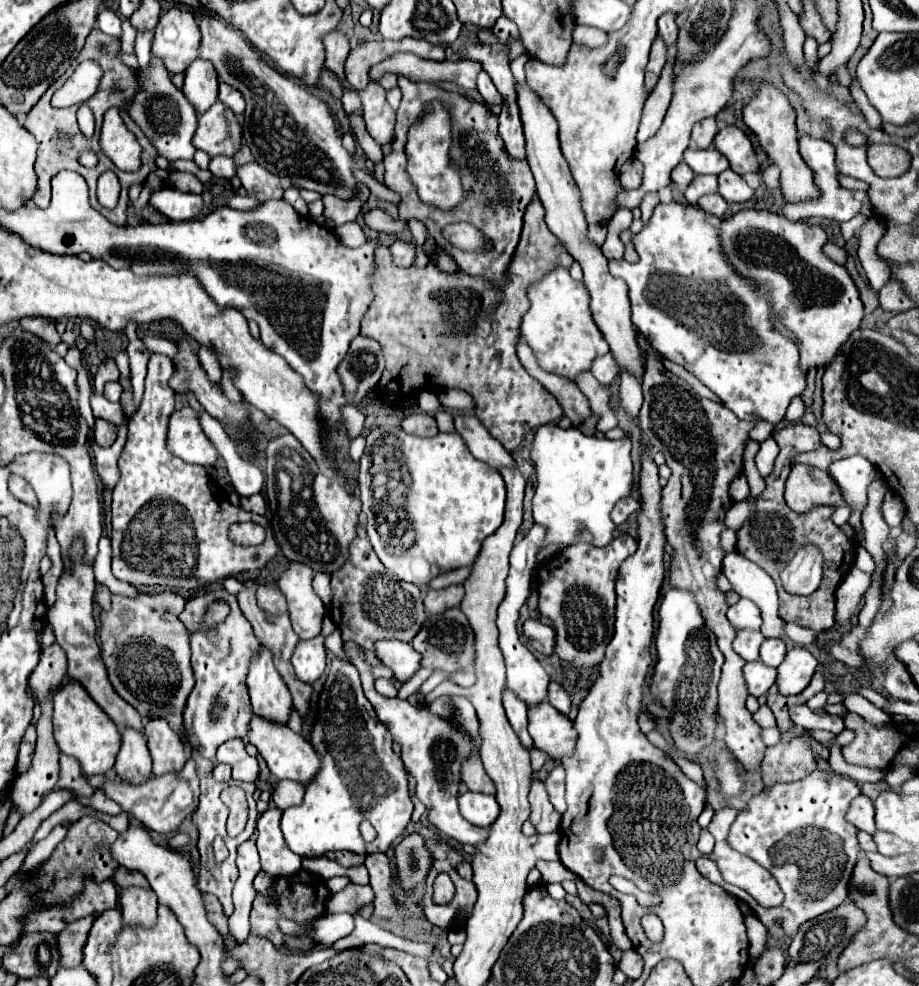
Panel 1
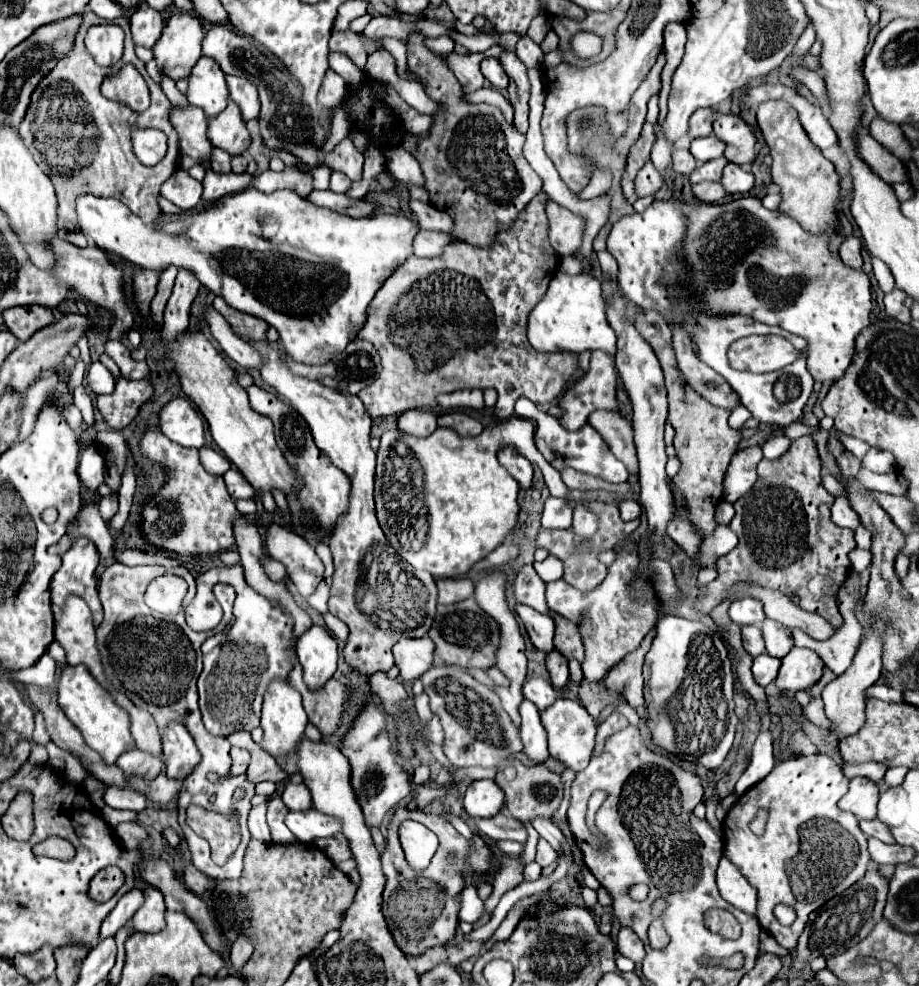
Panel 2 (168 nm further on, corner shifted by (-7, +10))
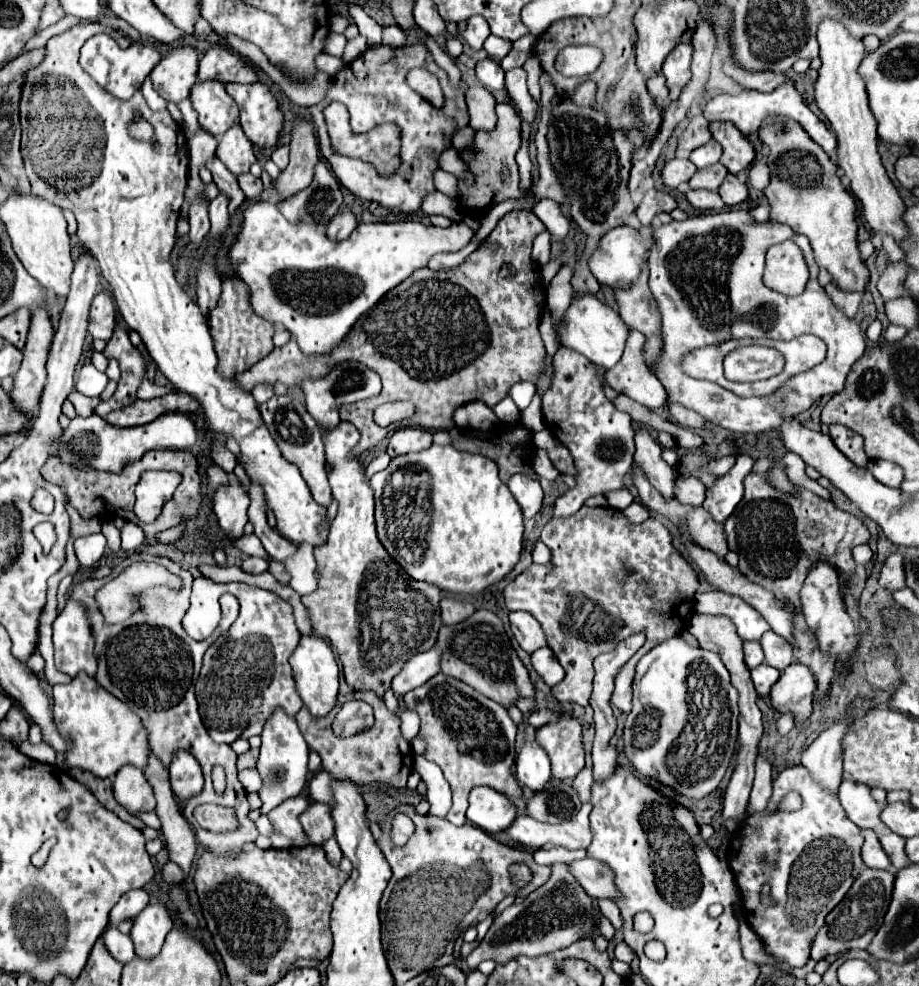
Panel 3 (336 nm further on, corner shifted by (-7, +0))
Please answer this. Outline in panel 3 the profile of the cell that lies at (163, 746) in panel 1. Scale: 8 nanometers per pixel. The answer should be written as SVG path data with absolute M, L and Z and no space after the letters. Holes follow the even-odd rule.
M185 751L175 753L173 763L169 767L169 775L171 775L171 789L181 801L201 793L203 773L201 773L201 765L191 753Z

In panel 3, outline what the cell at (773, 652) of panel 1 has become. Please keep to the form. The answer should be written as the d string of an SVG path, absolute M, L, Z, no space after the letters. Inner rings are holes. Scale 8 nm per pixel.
M767 631L761 637L761 647L765 653L765 663L779 669L779 671L783 671L793 659L791 657L791 645L773 631Z

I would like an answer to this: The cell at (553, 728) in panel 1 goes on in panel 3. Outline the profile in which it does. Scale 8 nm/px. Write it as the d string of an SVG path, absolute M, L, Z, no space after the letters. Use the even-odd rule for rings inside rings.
M563 715L555 723L537 729L537 745L547 751L551 759L551 775L555 779L573 779L585 765L585 751L581 741L581 723Z

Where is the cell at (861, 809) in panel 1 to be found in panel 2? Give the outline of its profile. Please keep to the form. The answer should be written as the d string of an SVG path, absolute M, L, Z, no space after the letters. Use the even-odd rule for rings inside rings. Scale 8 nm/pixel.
M855 777L849 783L847 795L841 797L839 807L843 811L853 813L859 820L872 820L877 815L877 801L879 801L879 789L875 781L865 777Z

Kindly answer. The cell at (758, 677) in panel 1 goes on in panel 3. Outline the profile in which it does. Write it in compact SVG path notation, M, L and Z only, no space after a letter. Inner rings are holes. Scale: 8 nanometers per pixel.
M761 663L761 665L755 667L755 669L751 669L751 679L753 679L755 689L757 689L757 693L759 693L761 697L769 695L771 687L773 687L773 683L779 679L779 675L781 675L781 673L779 673L777 669L773 669L773 667L765 665L765 663Z

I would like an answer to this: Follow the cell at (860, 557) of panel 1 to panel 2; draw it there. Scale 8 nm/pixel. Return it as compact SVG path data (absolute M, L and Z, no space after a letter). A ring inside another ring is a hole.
M863 525L857 527L857 531L855 531L855 541L857 541L857 547L861 547L861 549L871 549L871 535L869 535L869 531L867 531Z

